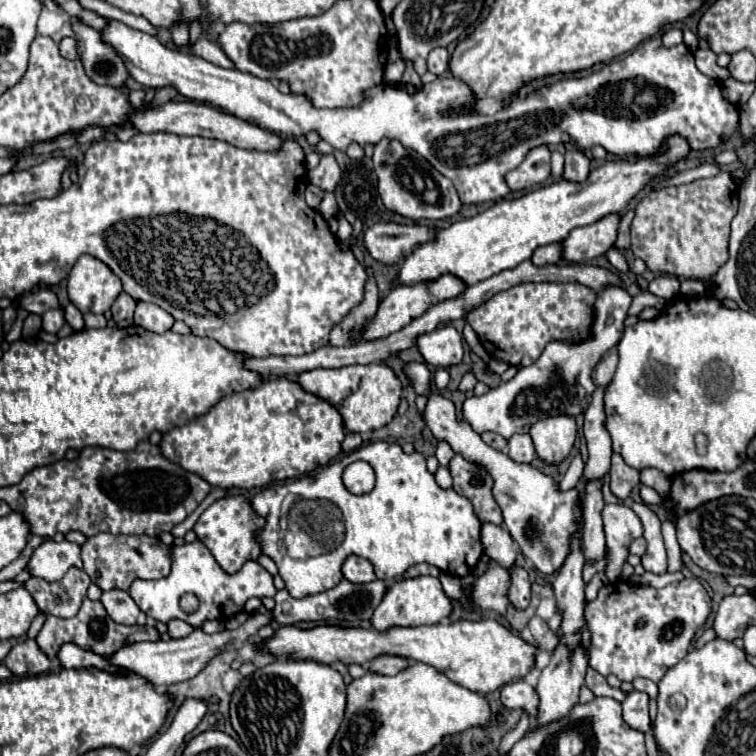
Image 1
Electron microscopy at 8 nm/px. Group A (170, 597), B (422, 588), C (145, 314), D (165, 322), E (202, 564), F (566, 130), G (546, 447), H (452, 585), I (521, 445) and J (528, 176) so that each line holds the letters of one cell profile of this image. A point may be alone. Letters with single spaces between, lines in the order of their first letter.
A E
B
C D
F
G
H
I
J

